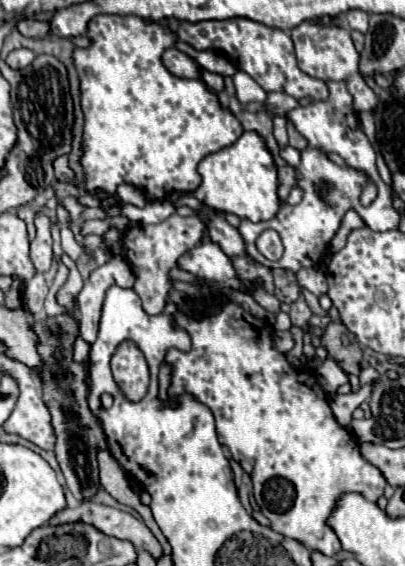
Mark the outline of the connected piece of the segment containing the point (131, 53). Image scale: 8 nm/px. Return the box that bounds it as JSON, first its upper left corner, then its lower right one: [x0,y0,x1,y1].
[73,16,243,202]

